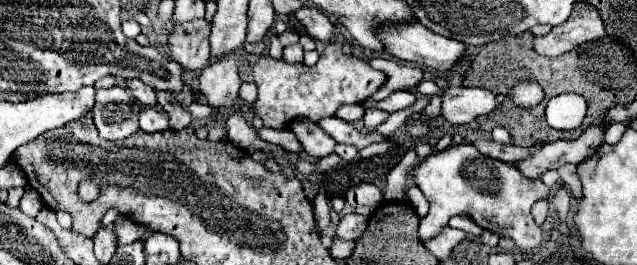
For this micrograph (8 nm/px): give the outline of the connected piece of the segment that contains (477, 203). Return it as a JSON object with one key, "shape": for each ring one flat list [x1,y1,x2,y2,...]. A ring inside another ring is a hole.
{"shape":[[453,145,445,151,439,151,437,155,431,155,427,157,423,163,419,163,415,169,413,169,413,179,417,183,417,187,425,193,431,209,427,213,427,217,420,219,419,225,419,239,429,239,433,235,437,235,437,231,441,231,441,227,447,225,449,217,453,215,469,215,479,227,483,229,489,229,493,233,497,233,499,237,509,237,513,239,513,243,519,247,519,249,533,249,541,243,541,227,533,221,531,217,531,207,537,199,541,197,549,197,551,189,547,189,541,179,529,179,525,177,517,165,513,163,505,163,505,161,499,161,499,159,491,159,491,157,485,157,481,155,473,145]]}

